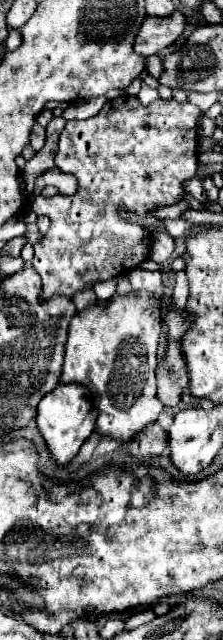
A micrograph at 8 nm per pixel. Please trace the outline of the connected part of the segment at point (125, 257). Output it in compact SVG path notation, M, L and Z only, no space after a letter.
M120 96L116 100L108 100L104 104L104 108L88 118L88 120L70 120L66 124L66 128L62 130L60 134L60 144L58 144L58 152L56 152L56 166L62 170L62 172L68 172L68 174L74 174L76 180L78 180L78 192L74 196L52 196L52 198L46 198L46 196L34 196L32 198L32 210L36 214L48 214L48 218L52 220L50 224L50 230L44 234L42 242L40 244L34 244L34 270L40 274L42 278L42 300L48 300L52 298L54 294L64 294L64 296L72 296L80 290L86 290L86 288L92 288L94 282L98 280L110 280L110 278L116 278L118 274L126 274L130 272L132 268L136 268L138 262L146 260L148 252L150 252L150 244L142 244L146 240L146 230L144 228L138 228L134 224L126 224L122 222L122 218L118 216L118 210L120 208L126 208L126 210L132 210L132 212L138 212L138 214L146 214L150 208L154 206L166 206L166 204L176 204L184 190L182 190L182 182L186 178L192 178L196 174L196 166L198 166L198 136L196 136L196 122L200 118L200 110L196 106L192 106L190 102L176 102L174 98L172 100L156 100L148 106L142 106L138 102L136 96Z

